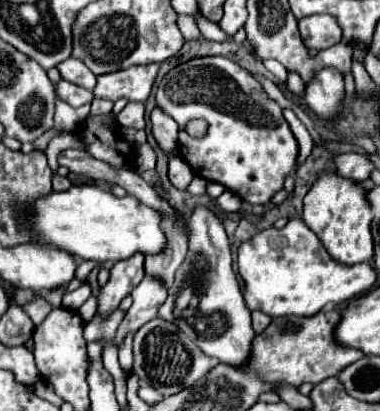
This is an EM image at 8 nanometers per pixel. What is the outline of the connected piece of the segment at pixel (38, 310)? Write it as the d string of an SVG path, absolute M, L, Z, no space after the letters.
M38 296L34 302L26 304L24 310L26 310L26 314L30 316L30 320L34 322L34 326L38 326L38 324L48 316L48 312L50 312L52 308L50 308L50 304L48 304L44 298Z

